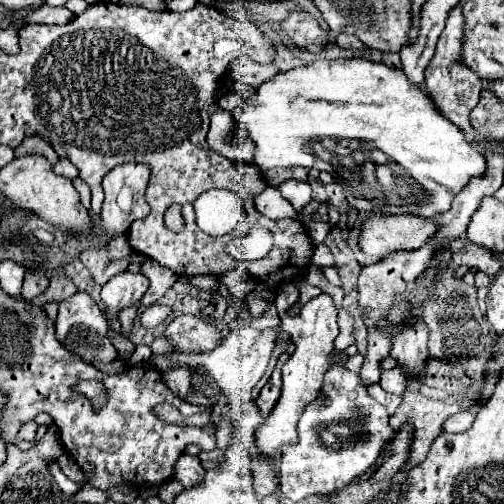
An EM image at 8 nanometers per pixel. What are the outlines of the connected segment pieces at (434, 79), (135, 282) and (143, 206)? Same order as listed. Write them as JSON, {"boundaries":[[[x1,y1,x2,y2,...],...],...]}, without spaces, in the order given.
{"boundaries":[[[458,4,448,20,446,20,446,28,440,34,440,40,436,44,436,54,426,70,426,82,424,88,428,92,428,96,432,98,432,102,436,104,436,110,444,112,444,116,448,116,448,120,452,120,452,124,456,124,466,140,472,144,474,142,474,132,470,126,470,110,478,104,480,100,480,92,482,92,482,80,468,70,466,66,460,64,460,50,462,50,462,28,464,28,464,16,462,16,462,4]],[[122,272,122,274,114,276,102,288,100,298,106,306,104,314,106,314,110,330,120,328,120,320,118,320,120,310,126,308,126,306,138,306,146,290,148,290,148,278,144,278,140,272,138,274]],[[128,162,128,164,122,164,122,166,116,166,112,168,104,180,102,180,102,186,104,186,104,206,102,206,102,212,100,212,100,222,96,226,96,232,100,236,104,236,104,240,112,240,114,234,120,234,124,230,130,228,130,224,136,220,136,218,144,218,148,216,150,208,148,208,148,202,144,200,144,192,146,192,146,186,148,186,148,178,150,178,150,168,148,164,138,164,138,162]]]}

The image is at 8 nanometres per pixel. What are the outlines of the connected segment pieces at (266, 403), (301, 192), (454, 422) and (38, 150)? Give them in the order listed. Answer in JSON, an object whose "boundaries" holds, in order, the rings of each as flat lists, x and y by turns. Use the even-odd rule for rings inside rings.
{"boundaries":[[[286,352,278,358,278,364,276,364,276,370,274,370,272,378,266,382,266,386,260,390,260,396,256,398,256,404,258,404,258,408,260,408,260,412,262,412,264,418,268,416,268,412,272,410,272,406,276,404,276,400,278,400,278,396,280,396,280,366,282,366,288,358,290,358,290,356,288,356]],[[295,179,286,180,280,184,278,190,296,211,303,209,312,200,312,188,308,182]],[[468,410,458,412,456,416,450,416,444,422,444,432,466,432,472,426,472,418,474,418,474,414,468,412]],[[30,136,30,138,26,138,26,140,14,150,14,156,16,156,16,158,26,156,26,154,40,154,40,156,44,156,44,158,50,162,50,166,54,166,54,164,58,162,58,156,56,156,56,152,52,150,52,146,50,146,48,142,44,142,40,136]]]}

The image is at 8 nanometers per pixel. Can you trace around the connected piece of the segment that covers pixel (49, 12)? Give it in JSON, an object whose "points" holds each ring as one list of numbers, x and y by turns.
{"points":[[47,4,35,10,32,14,13,23,29,22,31,24,56,24,65,25,73,18,73,13,65,7,50,7]]}

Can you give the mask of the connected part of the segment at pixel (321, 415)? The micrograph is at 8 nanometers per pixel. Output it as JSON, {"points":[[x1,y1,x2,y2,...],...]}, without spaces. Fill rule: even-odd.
{"points":[[332,366,328,372,324,378,322,394,306,406,306,410,298,422,298,442,284,446,284,452,282,452,278,484,280,484,280,492,294,502,298,502,306,496,312,496,312,494,328,494,332,490,344,488,354,478,366,474,370,470,370,466,376,462,376,458,380,456,384,444,394,436,392,434,394,430,388,424,386,408,370,398,370,394,360,384,360,380,354,372,350,372,346,368,338,368,338,366],[328,372,334,372,334,378,328,378]]}

